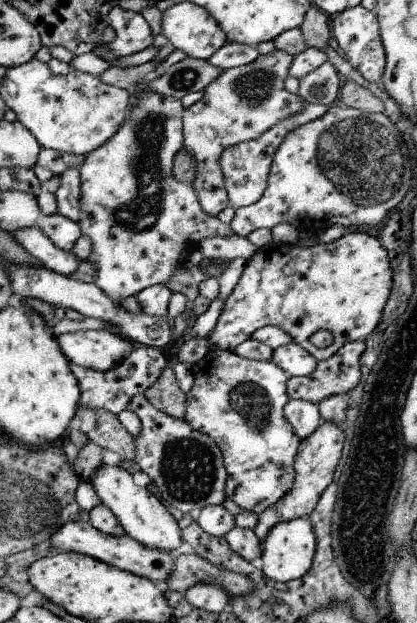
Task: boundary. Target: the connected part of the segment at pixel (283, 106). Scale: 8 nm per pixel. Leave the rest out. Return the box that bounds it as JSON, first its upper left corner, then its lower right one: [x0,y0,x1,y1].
[183,50,307,216]

